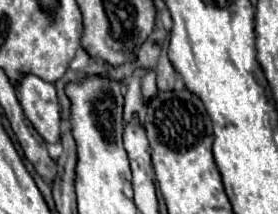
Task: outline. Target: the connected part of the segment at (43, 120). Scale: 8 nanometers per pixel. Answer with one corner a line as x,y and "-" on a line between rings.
27,75
19,85
19,103
35,131
47,143
57,143
61,137
61,107
55,85
35,75

